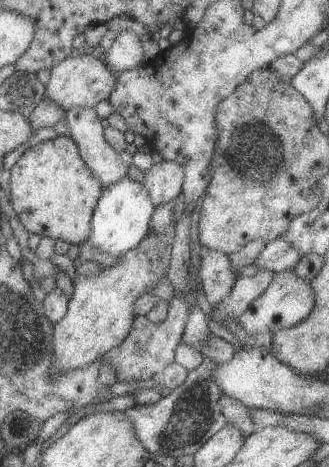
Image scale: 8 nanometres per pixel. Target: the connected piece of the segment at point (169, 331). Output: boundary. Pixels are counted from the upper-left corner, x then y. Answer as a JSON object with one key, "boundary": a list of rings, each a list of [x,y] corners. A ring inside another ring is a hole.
{"boundary":[[[174,294],[168,302],[168,313],[163,322],[153,324],[146,316],[136,316],[126,339],[103,355],[102,358],[114,366],[119,375],[119,381],[150,379],[153,375],[161,375],[163,369],[175,361],[175,351],[183,341],[191,303],[178,294]]]}

